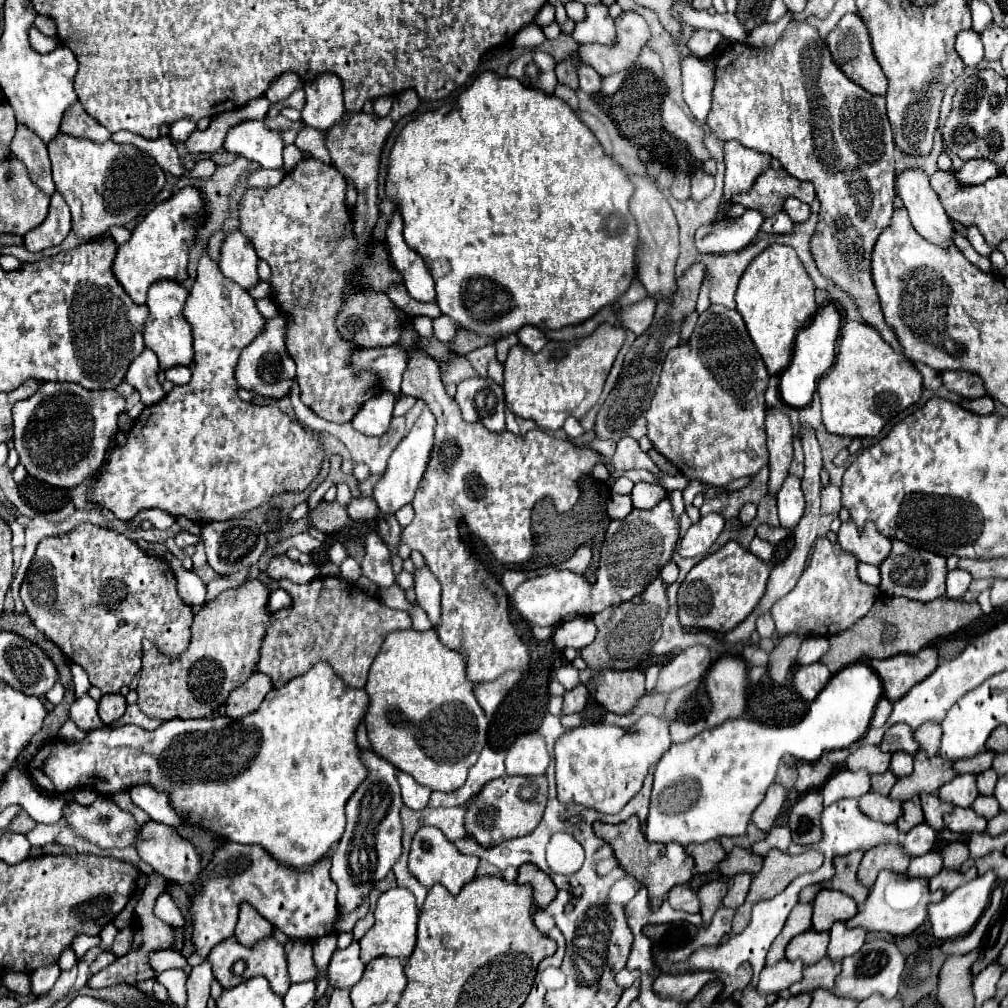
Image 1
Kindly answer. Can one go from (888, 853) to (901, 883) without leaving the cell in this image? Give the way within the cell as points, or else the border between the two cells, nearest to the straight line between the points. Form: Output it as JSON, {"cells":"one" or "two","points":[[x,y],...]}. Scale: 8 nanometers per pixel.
{"cells":"two","points":[[869,888],[872,888],[874,886],[877,876],[883,870],[889,869],[894,871],[894,873],[907,872]]}

